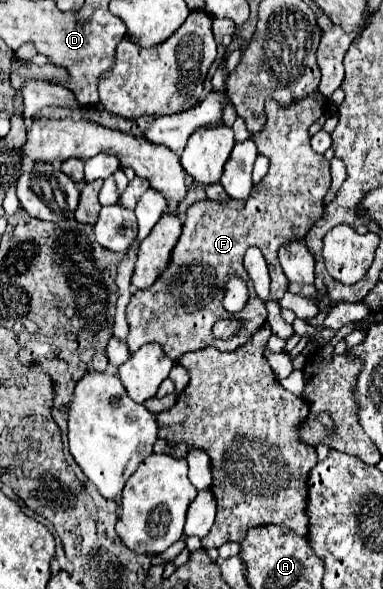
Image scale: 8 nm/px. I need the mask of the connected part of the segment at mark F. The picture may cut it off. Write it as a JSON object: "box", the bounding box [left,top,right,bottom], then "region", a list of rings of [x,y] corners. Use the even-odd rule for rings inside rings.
{"box":[126,92,332,362],"region":[[[312,92],[310,96],[288,106],[282,106],[272,98],[266,100],[266,124],[258,134],[252,136],[252,140],[258,146],[258,154],[270,158],[268,174],[258,184],[254,184],[248,202],[202,200],[188,208],[180,240],[174,246],[170,258],[170,266],[154,286],[150,286],[148,290],[136,290],[126,308],[126,320],[130,326],[126,344],[130,354],[134,354],[148,342],[160,344],[168,358],[172,358],[174,362],[176,358],[180,358],[180,354],[206,346],[216,346],[222,352],[232,352],[248,342],[248,336],[252,336],[260,326],[264,326],[268,312],[264,302],[254,292],[242,258],[248,246],[260,248],[270,266],[270,298],[280,300],[286,294],[288,278],[280,270],[276,250],[296,236],[298,240],[302,240],[314,226],[314,222],[322,218],[326,206],[324,198],[332,182],[328,160],[312,150],[308,136],[308,126],[318,120],[324,110],[326,98],[320,92]],[[228,274],[244,278],[250,290],[248,306],[240,314],[230,314],[220,306],[220,298],[224,296],[224,278],[228,278]],[[230,316],[236,316],[244,324],[250,324],[250,332],[236,332],[228,340],[214,338],[214,322]]]}

